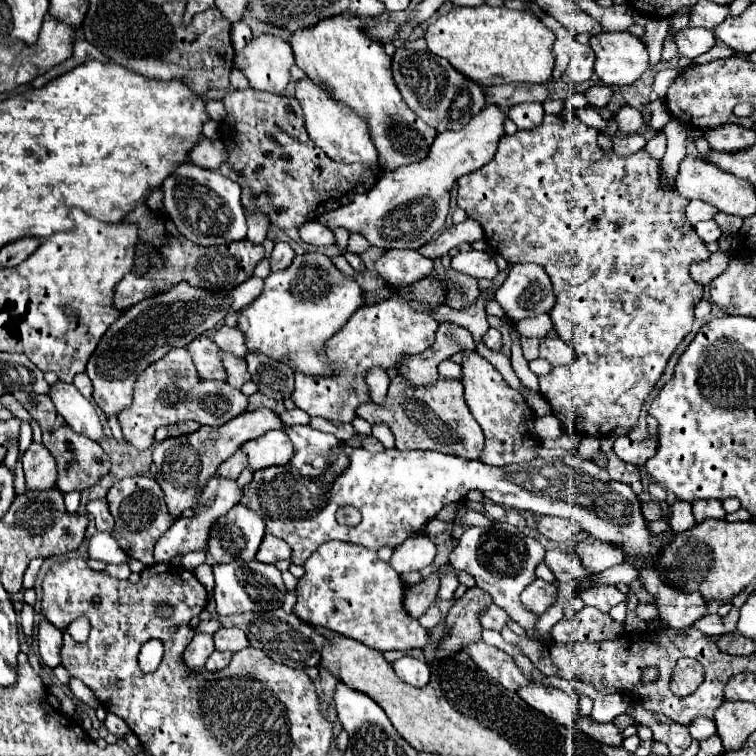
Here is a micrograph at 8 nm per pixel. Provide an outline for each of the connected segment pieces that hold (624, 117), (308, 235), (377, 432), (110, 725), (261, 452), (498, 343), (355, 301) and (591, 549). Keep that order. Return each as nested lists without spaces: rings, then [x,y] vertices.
[[[624,106],[620,112],[616,112],[614,120],[618,122],[620,132],[626,132],[626,134],[638,132],[642,128],[642,124],[644,124],[644,118],[642,118],[640,110],[636,110],[632,106]]]
[[[306,222],[304,226],[300,226],[298,234],[300,234],[302,242],[310,244],[310,246],[330,246],[336,242],[332,230],[328,230],[320,222]]]
[[[374,424],[372,426],[372,436],[378,438],[386,448],[394,448],[394,436],[390,434],[386,424]]]
[[[108,712],[108,718],[106,718],[104,726],[106,726],[114,736],[118,736],[118,738],[124,738],[124,736],[130,734],[128,724],[126,724],[120,716],[116,716],[116,714],[112,714],[112,712]]]
[[[272,430],[254,440],[248,440],[240,446],[240,450],[248,456],[250,470],[260,470],[268,466],[284,466],[294,452],[292,442],[284,434],[284,430]]]
[[[490,328],[486,334],[484,334],[484,344],[490,348],[490,350],[500,350],[502,348],[502,336],[500,336],[500,332],[496,330],[496,328]]]
[[[308,252],[296,256],[288,270],[266,278],[260,298],[238,312],[238,328],[246,334],[246,346],[250,352],[262,352],[274,360],[288,358],[294,370],[324,376],[330,374],[330,364],[320,358],[324,344],[360,306],[360,286],[354,280],[344,278],[328,256]]]
[[[588,538],[582,544],[578,544],[574,548],[574,552],[578,552],[578,556],[582,558],[584,566],[588,572],[602,572],[614,564],[622,564],[626,558],[626,552],[622,546],[616,546],[612,542],[604,542],[598,538]]]

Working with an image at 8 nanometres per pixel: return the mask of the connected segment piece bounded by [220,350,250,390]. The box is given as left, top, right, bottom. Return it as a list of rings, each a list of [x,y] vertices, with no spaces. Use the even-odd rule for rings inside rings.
[[[220,350],[220,356],[222,356],[222,366],[226,370],[226,384],[240,390],[240,386],[250,380],[244,358],[238,358],[238,356],[234,356],[230,352],[222,352],[222,350]]]

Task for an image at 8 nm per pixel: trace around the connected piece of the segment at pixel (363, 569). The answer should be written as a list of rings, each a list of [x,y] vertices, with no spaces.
[[[326,542],[326,546],[320,546],[308,558],[304,570],[306,574],[298,580],[298,600],[294,604],[294,614],[302,622],[360,640],[378,652],[426,646],[428,630],[418,620],[408,618],[402,608],[404,586],[400,576],[376,552],[362,546],[348,546],[346,542]]]

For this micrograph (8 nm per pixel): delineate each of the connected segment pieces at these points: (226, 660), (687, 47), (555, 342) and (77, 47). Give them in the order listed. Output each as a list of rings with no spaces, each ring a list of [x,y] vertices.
[[[216,650],[216,652],[208,658],[208,662],[206,662],[206,670],[218,672],[218,670],[226,668],[226,666],[230,664],[230,658],[232,658],[232,652],[218,652],[218,650]]]
[[[684,28],[674,34],[674,42],[678,46],[680,56],[696,58],[708,52],[716,44],[716,38],[712,30],[706,30],[706,28]]]
[[[544,338],[540,342],[540,358],[548,360],[552,366],[562,366],[574,360],[574,350],[562,338]]]
[[[74,38],[72,56],[70,56],[66,62],[62,62],[62,64],[58,64],[58,66],[54,66],[52,70],[48,70],[46,74],[38,76],[38,78],[32,82],[32,88],[42,88],[42,86],[44,86],[46,82],[50,82],[52,78],[62,76],[64,72],[68,72],[68,70],[72,70],[72,68],[76,68],[76,66],[80,66],[80,64],[84,64],[84,62],[88,62],[88,60],[100,60],[100,62],[106,62],[108,58],[106,58],[100,50],[96,50],[96,46],[92,46],[90,42],[80,40],[80,38]]]

